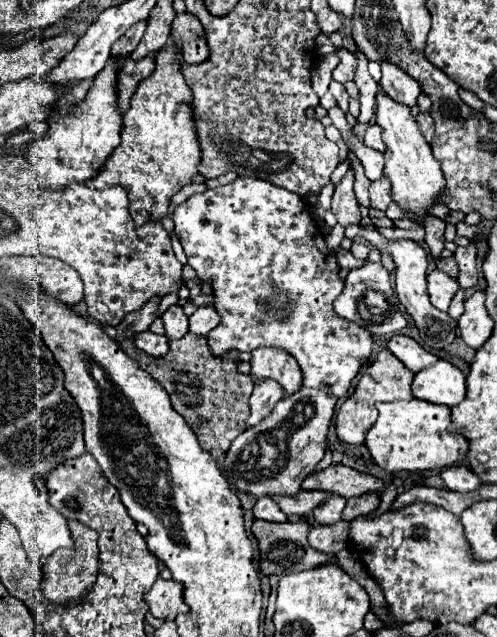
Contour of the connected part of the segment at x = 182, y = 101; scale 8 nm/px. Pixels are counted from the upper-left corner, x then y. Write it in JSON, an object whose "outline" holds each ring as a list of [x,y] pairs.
{"outline":[[[168,44],[156,56],[156,70],[150,78],[144,78],[130,100],[130,110],[124,114],[122,144],[106,160],[100,176],[88,180],[88,188],[106,190],[122,186],[128,192],[130,216],[136,228],[144,220],[156,220],[146,214],[144,208],[168,208],[170,198],[198,174],[200,148],[196,144],[196,128],[192,128],[190,88],[180,72],[180,60],[176,48]]]}

